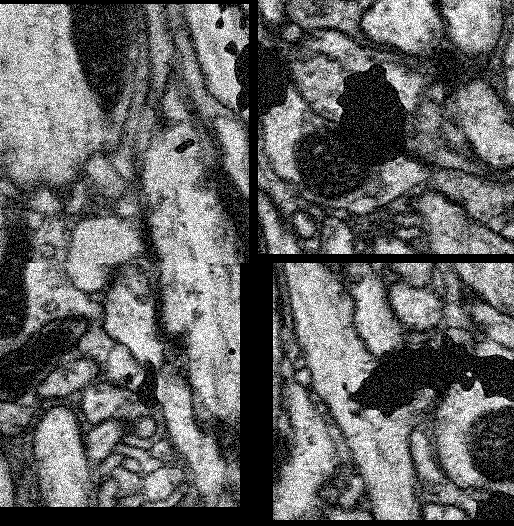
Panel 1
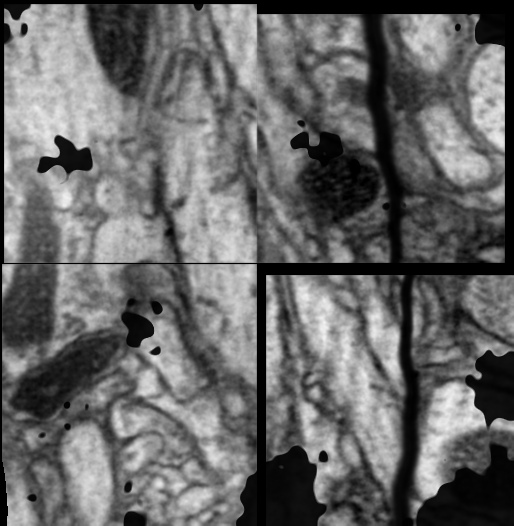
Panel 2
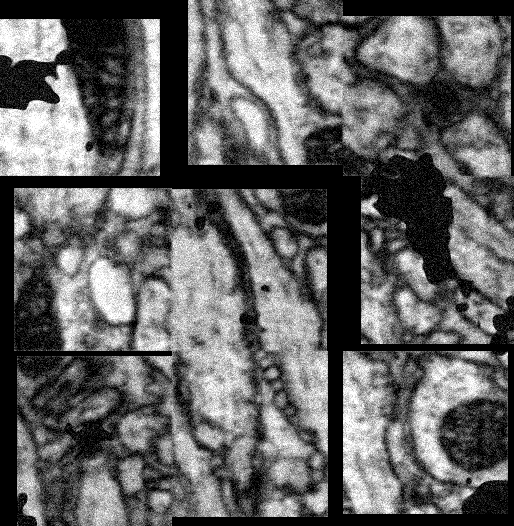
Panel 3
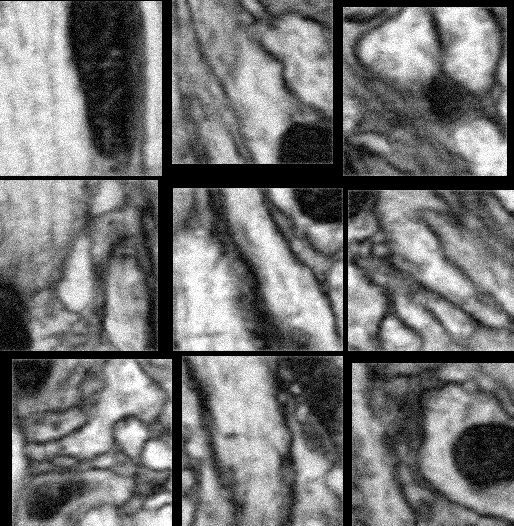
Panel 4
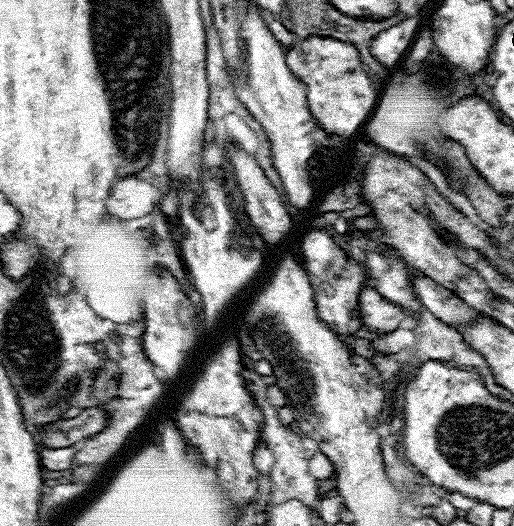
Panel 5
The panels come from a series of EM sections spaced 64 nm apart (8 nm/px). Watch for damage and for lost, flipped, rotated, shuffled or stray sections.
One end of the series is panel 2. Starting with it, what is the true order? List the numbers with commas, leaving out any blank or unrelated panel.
2, 1, 3, 5, 4

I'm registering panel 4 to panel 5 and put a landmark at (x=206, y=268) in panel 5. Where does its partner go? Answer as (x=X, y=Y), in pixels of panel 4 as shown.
(x=183, y=263)

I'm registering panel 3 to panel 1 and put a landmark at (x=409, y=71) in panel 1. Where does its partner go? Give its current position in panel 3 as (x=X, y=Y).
(x=405, y=96)

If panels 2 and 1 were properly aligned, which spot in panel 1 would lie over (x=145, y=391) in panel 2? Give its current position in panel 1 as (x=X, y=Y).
(x=118, y=372)

